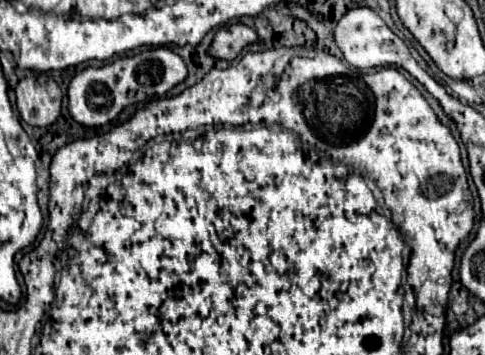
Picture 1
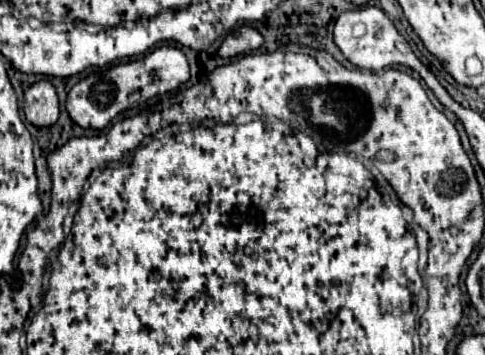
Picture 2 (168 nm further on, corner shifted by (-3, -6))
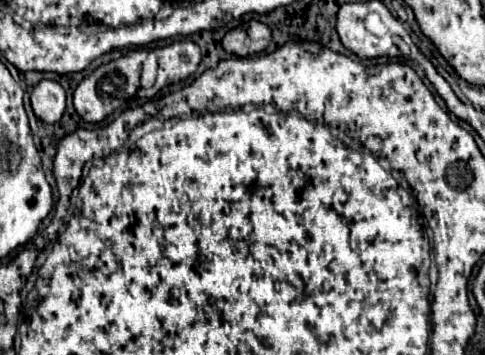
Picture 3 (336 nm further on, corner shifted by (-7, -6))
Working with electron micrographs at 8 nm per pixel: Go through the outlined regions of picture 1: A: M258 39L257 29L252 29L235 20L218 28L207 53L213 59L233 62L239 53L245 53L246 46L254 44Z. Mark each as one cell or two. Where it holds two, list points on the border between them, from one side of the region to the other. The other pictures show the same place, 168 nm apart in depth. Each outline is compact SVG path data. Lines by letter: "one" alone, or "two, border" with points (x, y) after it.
A: one

